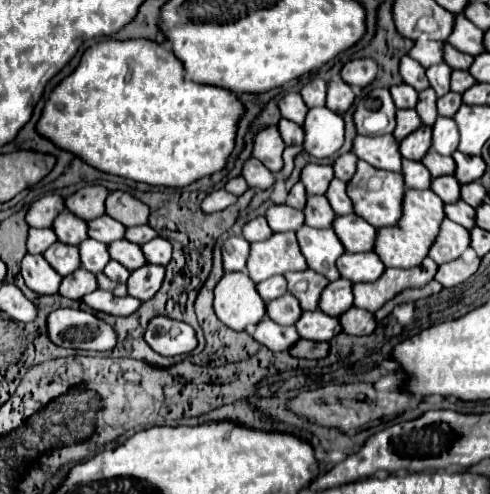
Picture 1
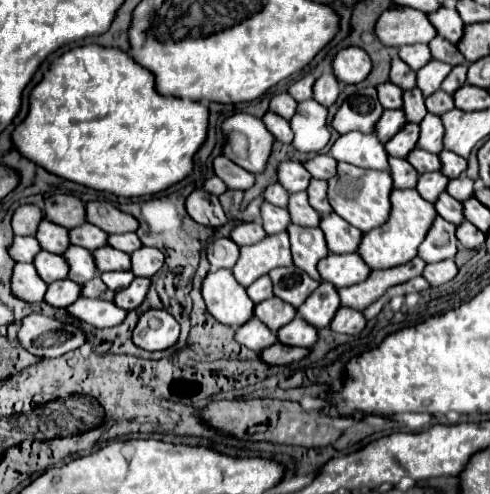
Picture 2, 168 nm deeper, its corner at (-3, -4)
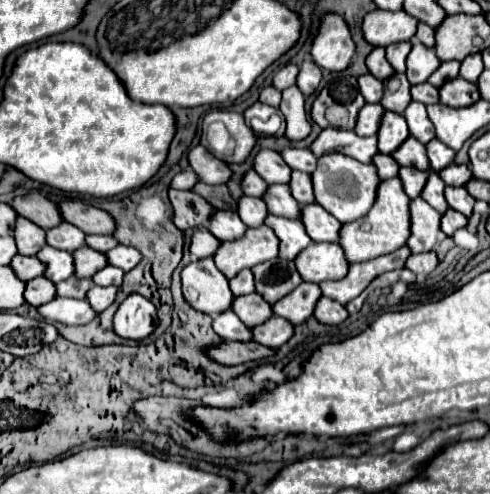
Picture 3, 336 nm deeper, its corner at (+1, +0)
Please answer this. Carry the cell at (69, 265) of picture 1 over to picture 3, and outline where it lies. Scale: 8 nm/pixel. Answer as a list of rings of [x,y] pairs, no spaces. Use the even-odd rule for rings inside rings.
[[[21,254],[13,256],[13,260],[11,260],[9,266],[11,266],[13,274],[15,274],[19,280],[23,280],[23,282],[41,276],[43,270],[45,270],[45,266],[41,266],[41,262],[37,262],[35,256],[33,256],[33,258],[25,258],[25,256],[21,256]]]

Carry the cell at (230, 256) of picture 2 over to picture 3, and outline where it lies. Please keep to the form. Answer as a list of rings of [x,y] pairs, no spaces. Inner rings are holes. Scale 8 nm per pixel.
[[[195,230],[191,236],[191,246],[189,246],[193,260],[213,256],[213,250],[217,250],[217,244],[219,240],[209,230]]]

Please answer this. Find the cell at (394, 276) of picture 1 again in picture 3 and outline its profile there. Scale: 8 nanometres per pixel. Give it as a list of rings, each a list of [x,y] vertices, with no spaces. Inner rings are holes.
[[[401,246],[395,252],[385,254],[381,258],[373,258],[373,260],[359,262],[359,264],[349,264],[347,276],[341,280],[335,280],[335,282],[321,282],[319,284],[321,292],[323,292],[323,296],[337,300],[339,304],[347,304],[349,300],[359,296],[369,286],[369,282],[373,278],[377,278],[379,274],[403,268],[409,254],[411,254],[411,250],[407,246]]]

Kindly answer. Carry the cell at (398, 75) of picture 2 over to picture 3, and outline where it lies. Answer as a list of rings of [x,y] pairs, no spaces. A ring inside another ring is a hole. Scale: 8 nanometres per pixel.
[[[375,48],[367,60],[365,60],[369,72],[377,78],[377,80],[387,80],[393,76],[393,70],[389,66],[389,62],[385,60],[385,48]]]

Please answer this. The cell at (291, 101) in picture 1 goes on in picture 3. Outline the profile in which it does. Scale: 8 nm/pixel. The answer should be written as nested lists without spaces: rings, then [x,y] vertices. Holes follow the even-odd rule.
[[[265,86],[265,88],[261,90],[261,94],[259,94],[259,100],[261,100],[263,104],[269,104],[269,106],[273,106],[273,108],[279,108],[281,92],[279,92],[277,88],[273,88],[273,86]]]

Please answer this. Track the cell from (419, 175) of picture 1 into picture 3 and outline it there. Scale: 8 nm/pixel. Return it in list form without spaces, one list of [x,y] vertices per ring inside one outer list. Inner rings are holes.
[[[375,154],[373,156],[373,166],[377,168],[377,174],[379,174],[381,180],[397,176],[397,170],[399,170],[399,164],[389,154]]]

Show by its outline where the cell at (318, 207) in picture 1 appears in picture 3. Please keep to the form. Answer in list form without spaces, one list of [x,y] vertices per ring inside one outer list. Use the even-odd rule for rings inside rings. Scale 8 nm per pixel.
[[[271,184],[271,186],[267,186],[267,190],[263,194],[263,202],[267,204],[269,214],[273,212],[275,216],[299,218],[299,214],[301,214],[301,206],[289,194],[289,186],[287,184]]]

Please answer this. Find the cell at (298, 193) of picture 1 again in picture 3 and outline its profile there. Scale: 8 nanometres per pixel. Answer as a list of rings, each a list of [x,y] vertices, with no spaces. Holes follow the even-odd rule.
[[[247,170],[241,180],[243,194],[247,194],[247,196],[261,196],[265,192],[265,186],[267,186],[267,182],[255,170]]]

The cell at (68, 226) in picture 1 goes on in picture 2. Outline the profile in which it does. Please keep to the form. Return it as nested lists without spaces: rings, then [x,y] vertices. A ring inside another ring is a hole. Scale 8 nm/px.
[[[49,220],[41,222],[35,238],[41,242],[43,250],[49,250],[55,254],[63,254],[71,244],[69,242],[69,228],[59,226],[55,222],[49,222]]]

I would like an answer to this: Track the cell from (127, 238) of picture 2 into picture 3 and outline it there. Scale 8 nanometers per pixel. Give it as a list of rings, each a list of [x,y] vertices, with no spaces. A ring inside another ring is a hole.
[[[85,236],[85,246],[97,250],[97,252],[107,252],[111,250],[115,244],[117,246],[117,240],[113,236]]]

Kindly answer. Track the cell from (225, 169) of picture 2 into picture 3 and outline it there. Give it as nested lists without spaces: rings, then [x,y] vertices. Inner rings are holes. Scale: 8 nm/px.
[[[203,146],[191,148],[187,160],[189,160],[189,166],[193,168],[193,172],[199,176],[199,180],[205,184],[225,184],[231,178],[229,164],[217,160]]]

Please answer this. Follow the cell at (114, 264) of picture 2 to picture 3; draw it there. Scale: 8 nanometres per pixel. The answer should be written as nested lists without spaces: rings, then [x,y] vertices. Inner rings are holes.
[[[81,246],[73,252],[73,266],[75,266],[75,272],[73,272],[75,278],[91,278],[97,270],[107,266],[107,262],[101,252]]]

